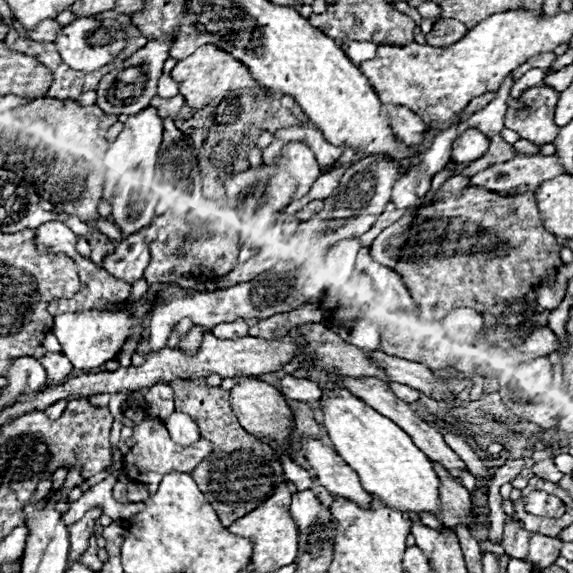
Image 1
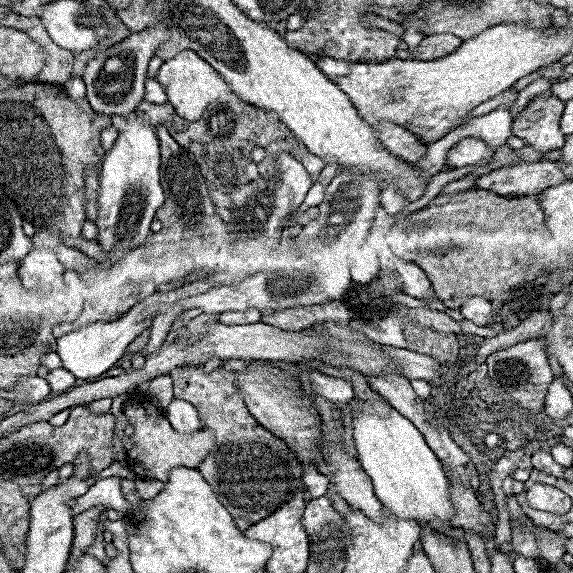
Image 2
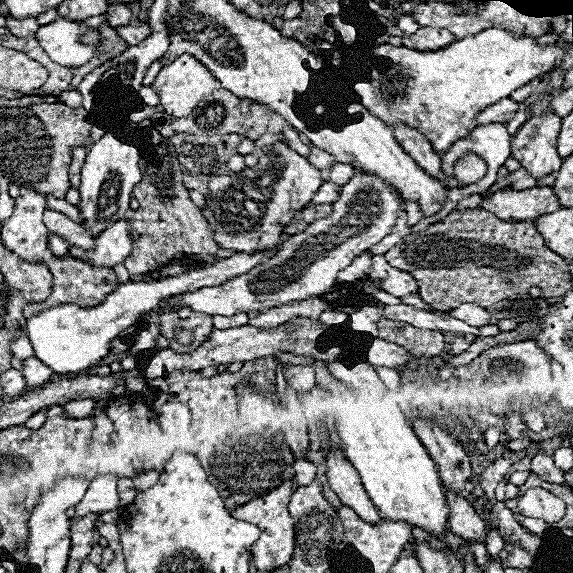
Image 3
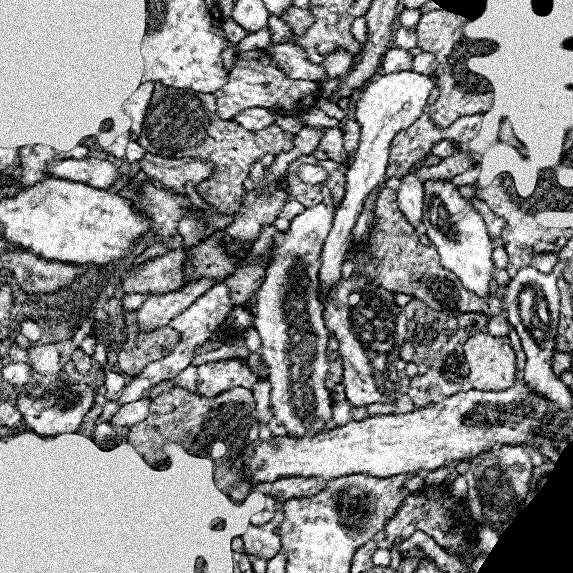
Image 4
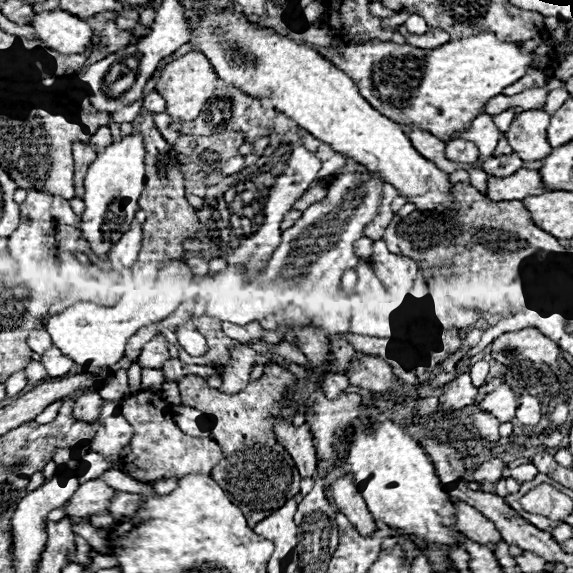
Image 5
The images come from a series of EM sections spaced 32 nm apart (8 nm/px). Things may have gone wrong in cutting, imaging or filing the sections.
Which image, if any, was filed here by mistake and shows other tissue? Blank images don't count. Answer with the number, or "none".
none

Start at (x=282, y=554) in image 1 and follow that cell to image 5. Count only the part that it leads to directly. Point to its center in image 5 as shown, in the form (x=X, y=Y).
(x=281, y=527)

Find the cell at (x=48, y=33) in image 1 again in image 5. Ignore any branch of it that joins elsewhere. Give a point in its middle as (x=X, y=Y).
(x=20, y=12)

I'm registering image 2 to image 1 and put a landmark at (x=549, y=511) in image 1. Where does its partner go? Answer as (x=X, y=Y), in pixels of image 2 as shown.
(x=554, y=506)

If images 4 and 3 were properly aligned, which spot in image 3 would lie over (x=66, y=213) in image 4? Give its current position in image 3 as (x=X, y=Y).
(x=395, y=479)

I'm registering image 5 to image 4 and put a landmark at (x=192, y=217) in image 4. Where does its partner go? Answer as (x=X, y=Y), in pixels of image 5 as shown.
(x=320, y=396)

